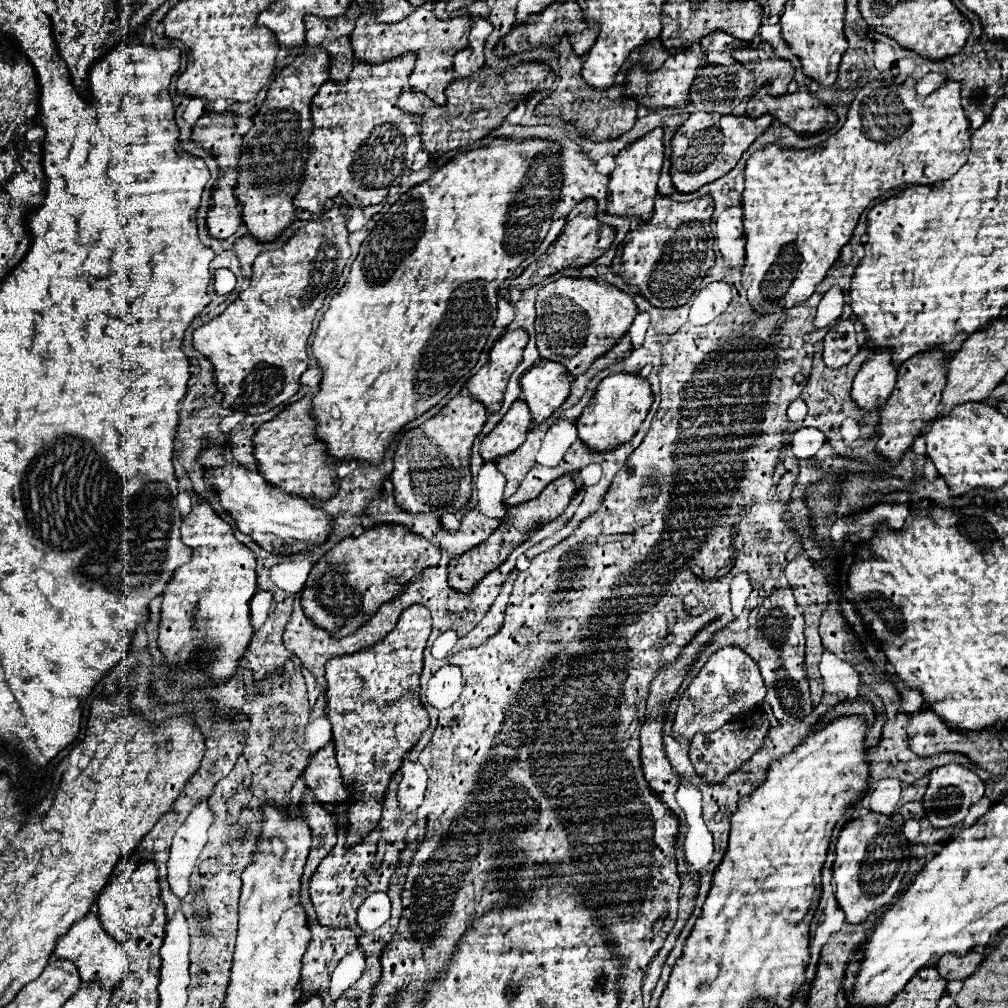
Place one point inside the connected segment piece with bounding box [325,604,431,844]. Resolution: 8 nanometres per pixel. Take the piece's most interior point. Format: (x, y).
(373, 704)

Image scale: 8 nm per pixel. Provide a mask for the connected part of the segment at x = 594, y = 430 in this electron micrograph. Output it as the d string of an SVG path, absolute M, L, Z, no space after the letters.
M611 374L599 382L595 394L577 420L579 438L593 450L609 450L633 438L653 404L653 392L641 374Z

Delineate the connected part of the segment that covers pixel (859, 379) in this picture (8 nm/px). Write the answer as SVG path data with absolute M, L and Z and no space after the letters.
M875 350L853 380L853 400L859 408L875 410L885 404L897 380L897 366L889 350Z

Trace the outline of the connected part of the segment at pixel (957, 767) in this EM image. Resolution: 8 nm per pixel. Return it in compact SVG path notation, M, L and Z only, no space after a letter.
M945 764L945 766L931 770L929 786L923 796L923 808L925 808L925 814L929 816L931 826L945 828L945 826L955 826L959 822L963 822L969 806L977 804L981 800L983 792L985 792L983 780L973 770L969 770L961 764Z

